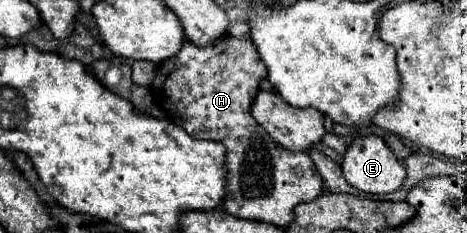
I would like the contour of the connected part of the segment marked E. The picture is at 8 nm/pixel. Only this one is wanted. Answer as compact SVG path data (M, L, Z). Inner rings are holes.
M368 135L368 137L358 137L348 151L344 153L344 163L342 163L342 171L344 171L344 179L370 195L388 195L394 193L402 187L404 179L406 179L406 167L402 161L398 161L394 157L394 153L384 145L384 141L378 135Z

